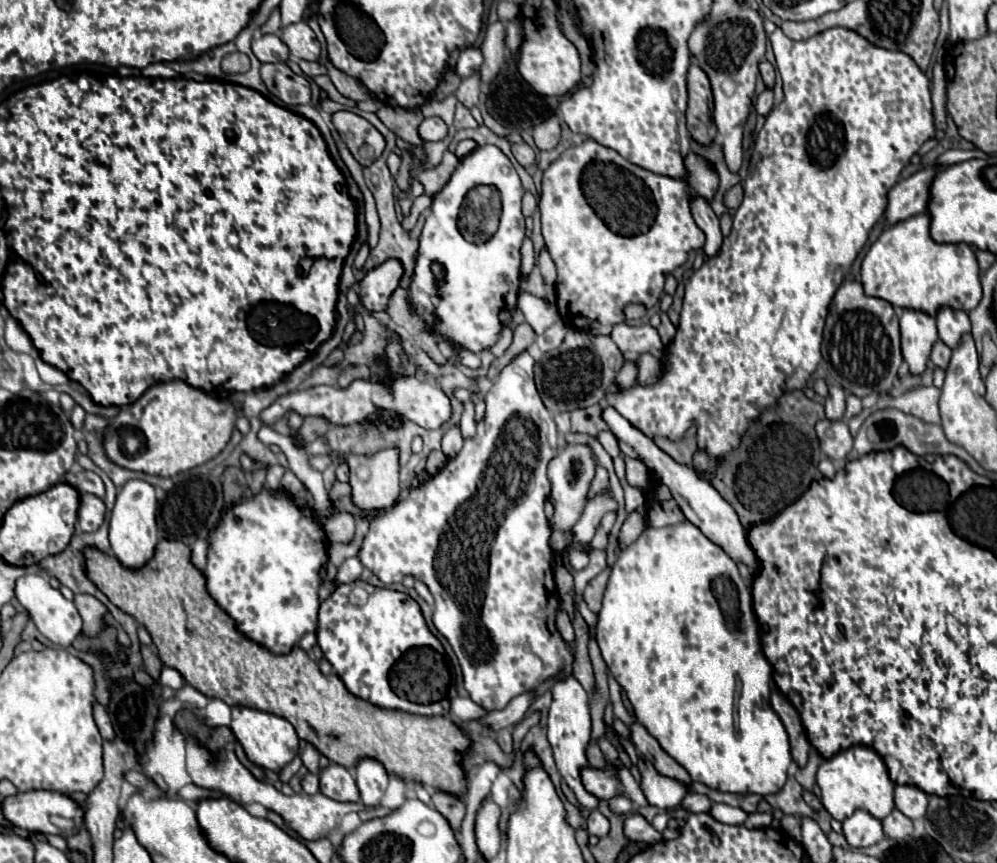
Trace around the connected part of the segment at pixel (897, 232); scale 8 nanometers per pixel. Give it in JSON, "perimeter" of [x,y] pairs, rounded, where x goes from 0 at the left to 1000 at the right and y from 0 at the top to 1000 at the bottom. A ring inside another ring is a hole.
{"perimeter":[[[932,248],[914,250],[886,267],[864,306],[868,341],[884,345],[896,357],[926,359],[940,366],[946,355],[972,362],[984,348],[984,327],[978,292],[972,283],[940,283],[932,273]]]}

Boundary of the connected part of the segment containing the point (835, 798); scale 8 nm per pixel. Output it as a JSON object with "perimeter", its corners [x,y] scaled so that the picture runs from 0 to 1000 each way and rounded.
{"perimeter":[[[854,864],[827,881],[819,892],[819,908],[823,913],[823,929],[827,939],[842,952],[850,950],[858,939],[868,939],[880,950],[886,950],[896,936],[898,908],[892,902],[886,878],[870,864]]]}

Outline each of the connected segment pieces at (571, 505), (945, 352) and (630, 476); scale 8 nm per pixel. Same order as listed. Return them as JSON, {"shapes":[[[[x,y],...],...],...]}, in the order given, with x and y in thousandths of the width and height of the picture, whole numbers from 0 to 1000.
{"shapes":[[[[571,514],[569,519],[561,521],[561,528],[551,538],[551,556],[553,556],[553,577],[557,579],[557,598],[553,603],[553,612],[571,616],[581,603],[587,582],[589,582],[589,565],[593,561],[593,552],[597,549],[597,528],[589,517]]],[[[942,394],[940,399],[938,399],[938,403],[936,403],[936,408],[934,408],[934,417],[936,417],[936,422],[940,424],[940,426],[944,426],[944,429],[950,429],[950,424],[952,424],[952,417],[954,417],[954,406]]],[[[625,528],[625,533],[627,533],[627,538],[629,538],[629,559],[631,559],[633,563],[639,563],[639,565],[647,563],[649,556],[651,556],[651,545],[649,545],[643,535],[633,533],[633,531],[629,531],[629,528]]]]}

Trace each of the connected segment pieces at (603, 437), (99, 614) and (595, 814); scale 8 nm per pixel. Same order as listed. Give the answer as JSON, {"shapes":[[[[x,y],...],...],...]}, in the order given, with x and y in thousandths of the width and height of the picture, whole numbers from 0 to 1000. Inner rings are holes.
{"shapes":[[[[611,498],[603,501],[599,508],[601,508],[601,512],[605,514],[605,519],[607,519],[615,531],[623,526],[623,521],[621,521],[621,517],[619,517],[619,510],[617,510],[617,505],[615,505]]],[[[77,688],[73,698],[83,716],[83,732],[89,737],[95,737],[101,728],[103,711],[107,709],[107,705],[95,691],[87,691],[87,688]]],[[[595,939],[593,946],[591,946],[591,950],[589,950],[589,964],[605,971],[605,969],[611,966],[611,962],[613,962],[611,950],[601,939]]]]}

